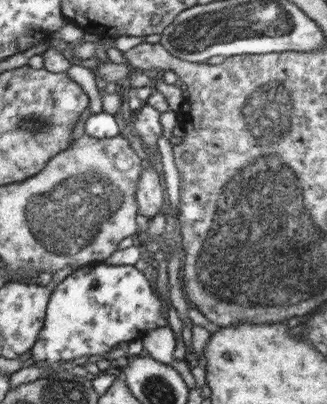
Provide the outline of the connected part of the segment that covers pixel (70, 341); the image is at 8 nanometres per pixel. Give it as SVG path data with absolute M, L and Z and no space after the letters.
M93 263L82 266L54 287L46 311L46 325L30 349L33 365L45 367L76 357L104 355L120 343L168 326L165 301L144 273L132 265Z

